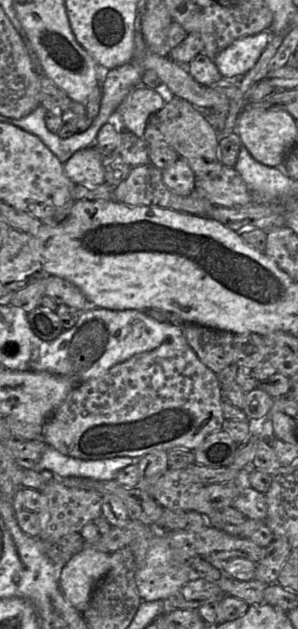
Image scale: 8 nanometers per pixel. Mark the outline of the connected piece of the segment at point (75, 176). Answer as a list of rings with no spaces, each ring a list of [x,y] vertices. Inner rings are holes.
[[[93,145],[76,151],[64,163],[64,172],[76,185],[98,186],[105,182],[103,157]]]

